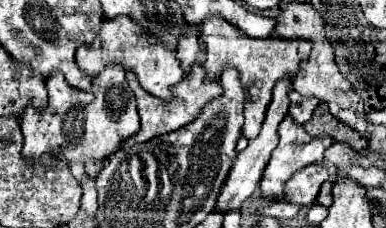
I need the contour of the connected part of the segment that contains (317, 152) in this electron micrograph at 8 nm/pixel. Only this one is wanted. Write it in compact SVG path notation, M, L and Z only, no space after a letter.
M285 116L285 120L279 124L279 136L281 142L279 146L273 150L271 160L267 164L267 168L263 170L263 178L261 178L261 192L263 192L263 200L267 202L279 202L283 196L283 186L285 182L301 168L323 160L323 152L333 144L333 138L327 136L311 136L309 132L303 130L301 124L295 124L291 116Z

